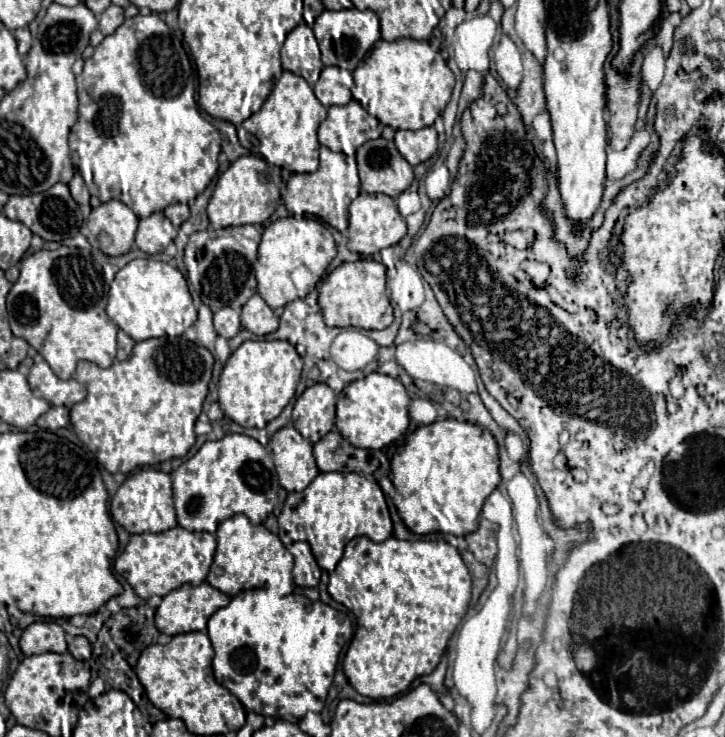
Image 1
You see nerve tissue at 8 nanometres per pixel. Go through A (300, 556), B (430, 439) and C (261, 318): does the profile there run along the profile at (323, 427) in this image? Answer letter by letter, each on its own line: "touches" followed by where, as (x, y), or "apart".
A: apart
B: apart
C: apart

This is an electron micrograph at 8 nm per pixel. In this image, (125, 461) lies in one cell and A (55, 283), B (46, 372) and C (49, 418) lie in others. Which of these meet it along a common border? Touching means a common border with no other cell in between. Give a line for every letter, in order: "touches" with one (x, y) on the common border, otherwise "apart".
A: touches (93, 363)
B: touches (85, 389)
C: touches (69, 417)

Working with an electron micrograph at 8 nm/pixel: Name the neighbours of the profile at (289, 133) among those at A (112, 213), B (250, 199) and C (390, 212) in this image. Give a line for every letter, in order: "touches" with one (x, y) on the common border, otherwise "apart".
A: apart
B: touches (261, 157)
C: apart

